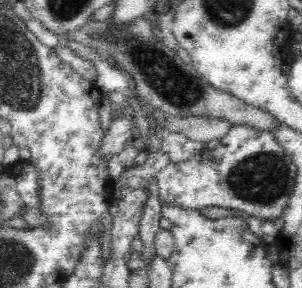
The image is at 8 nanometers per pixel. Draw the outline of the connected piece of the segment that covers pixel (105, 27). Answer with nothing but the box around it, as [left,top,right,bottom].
[68,17,282,132]

